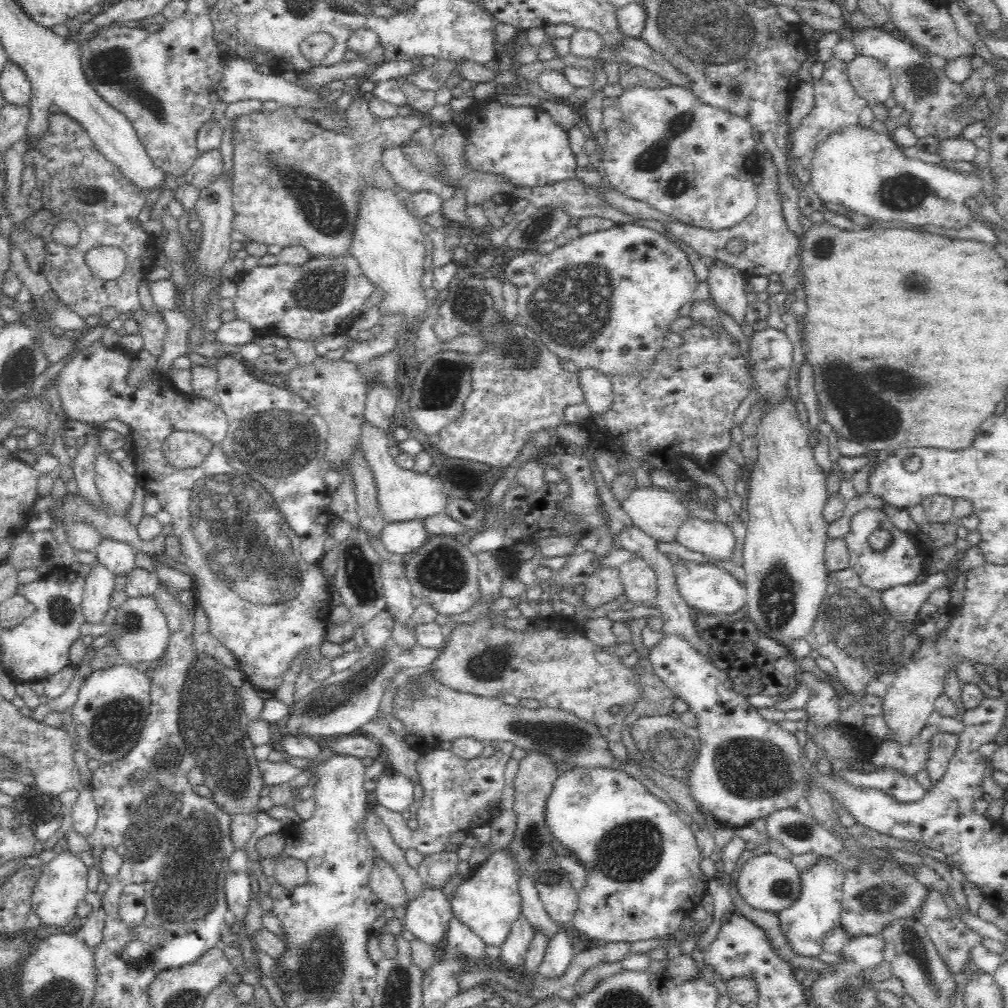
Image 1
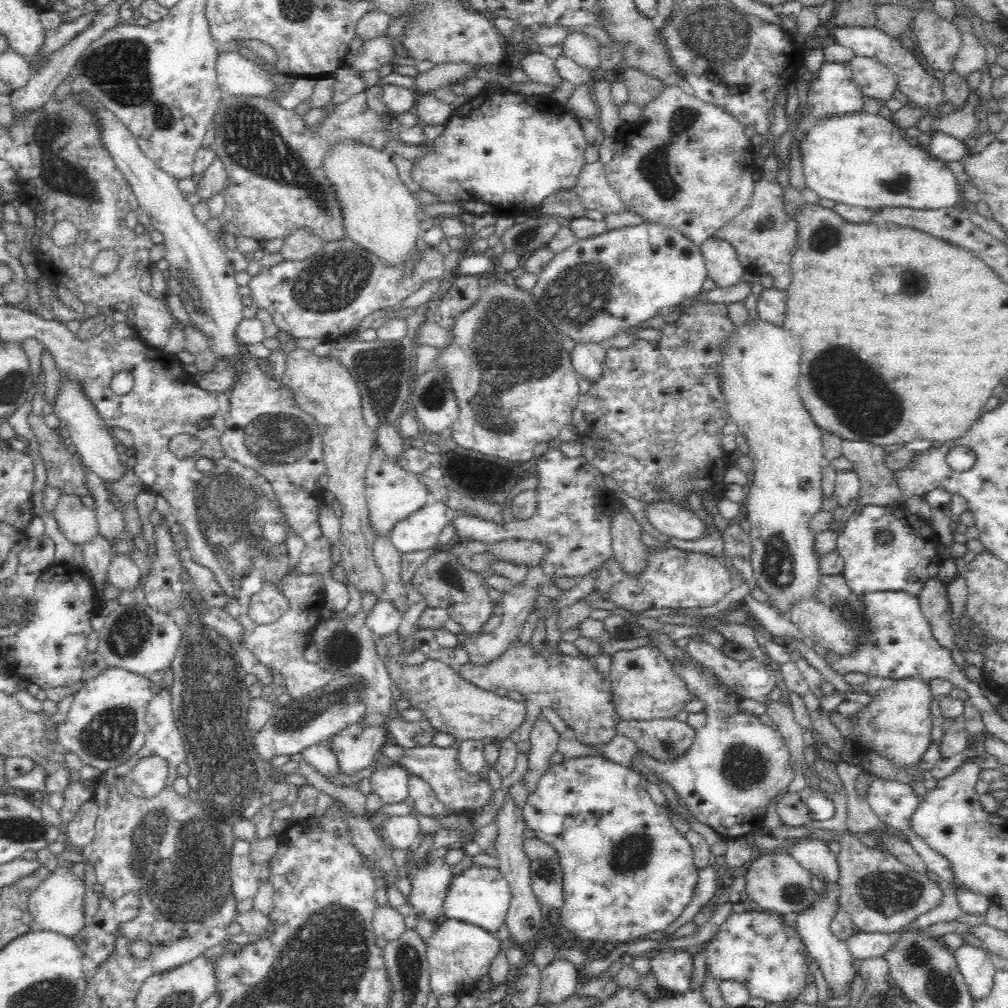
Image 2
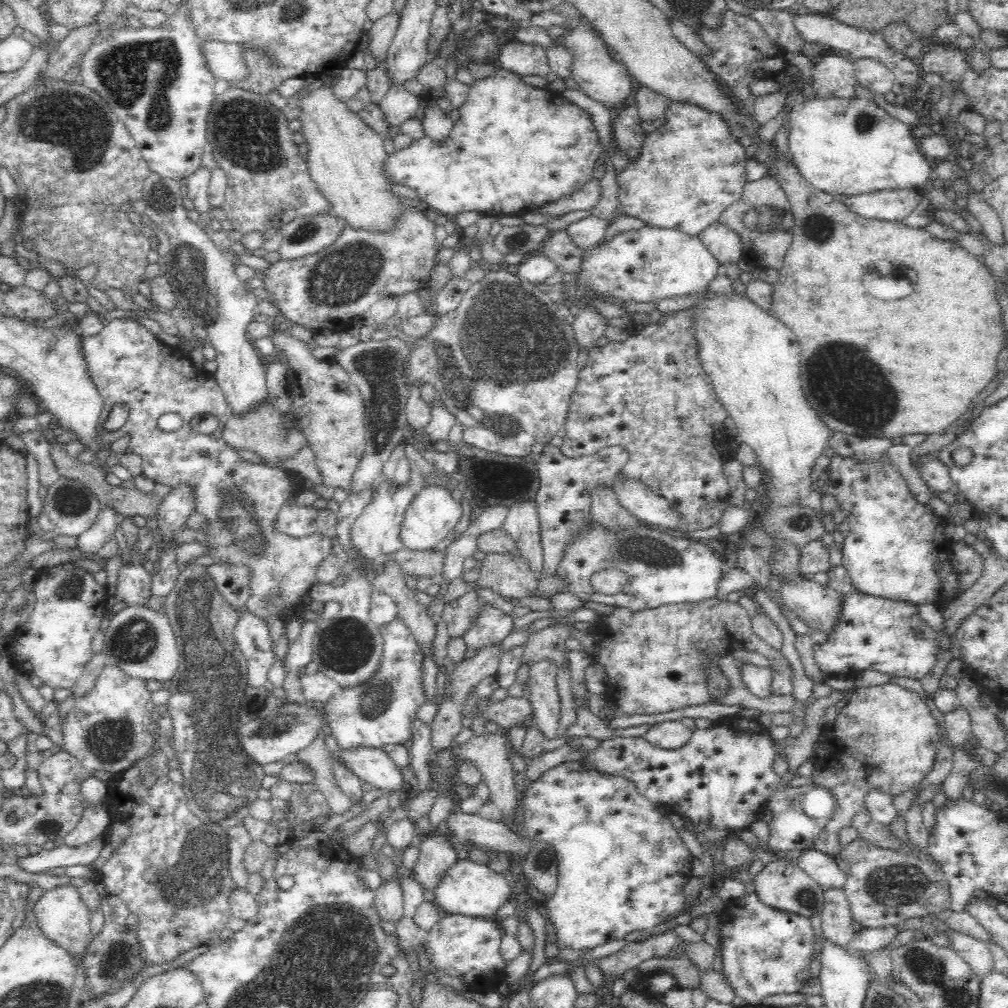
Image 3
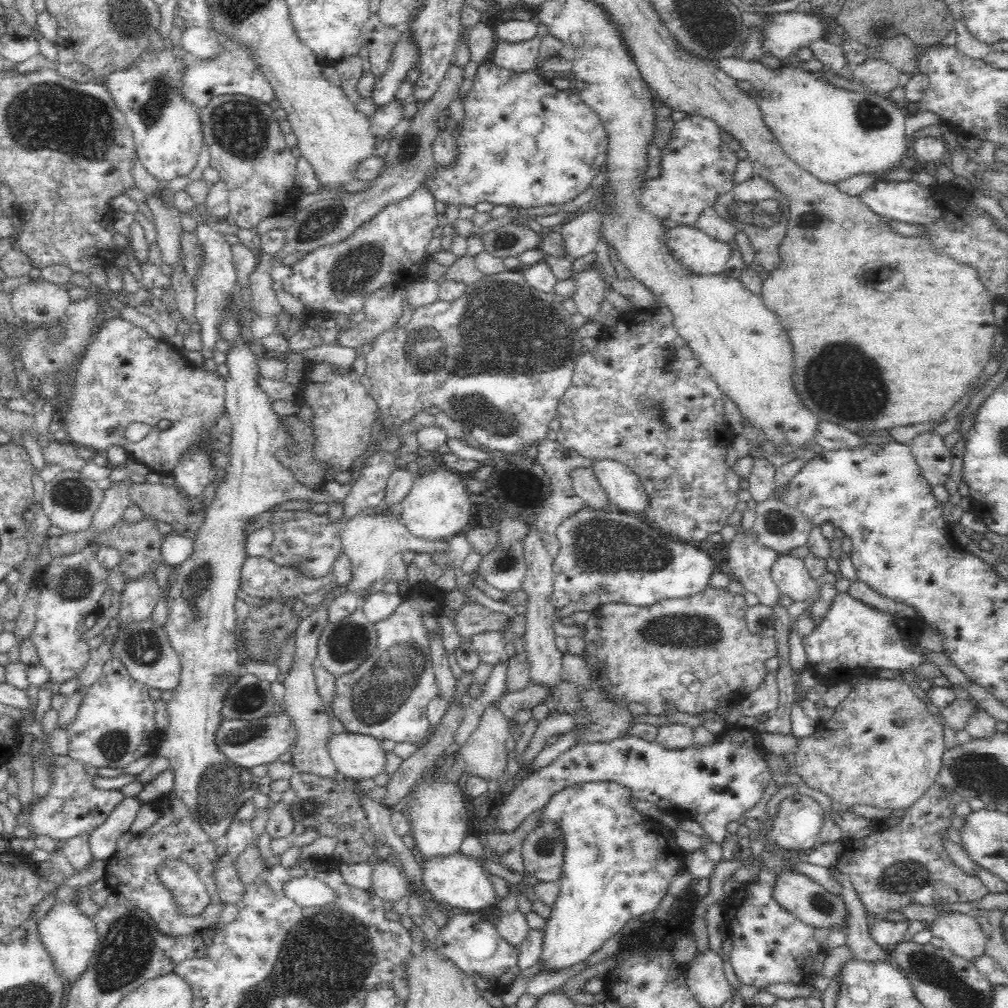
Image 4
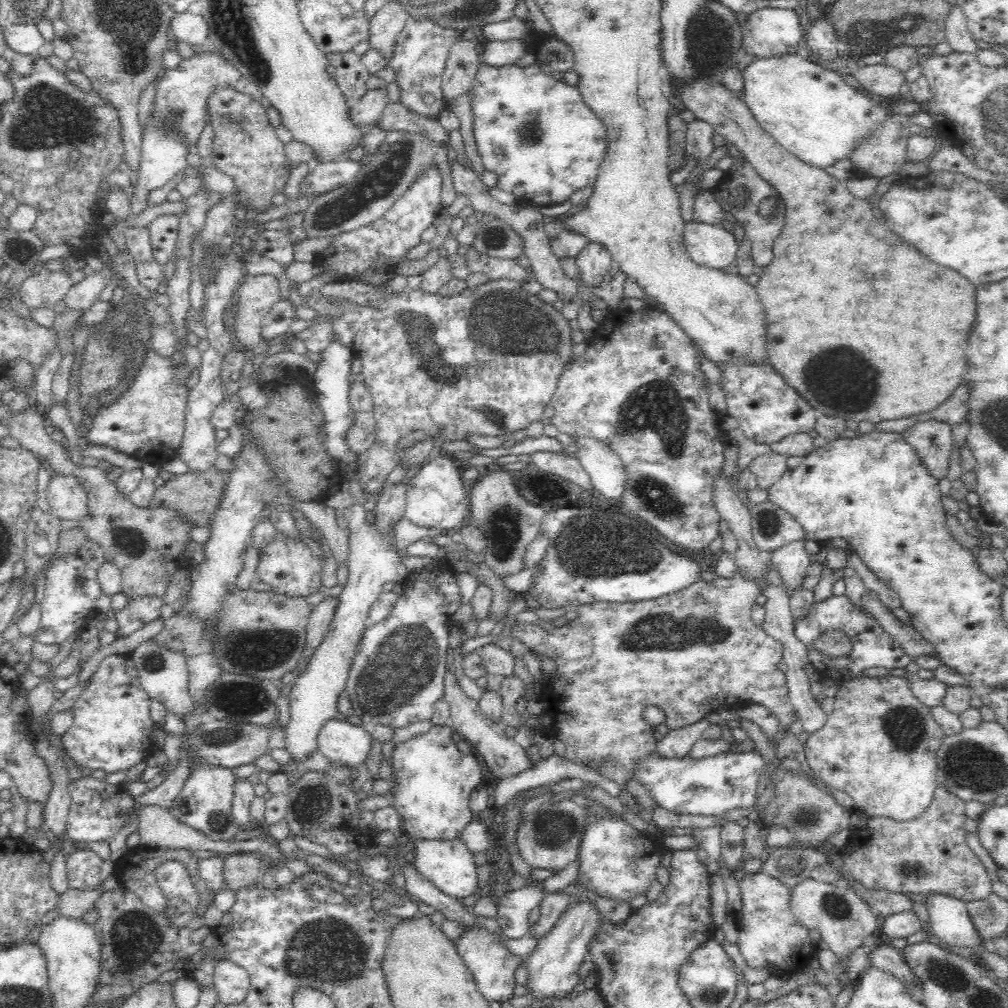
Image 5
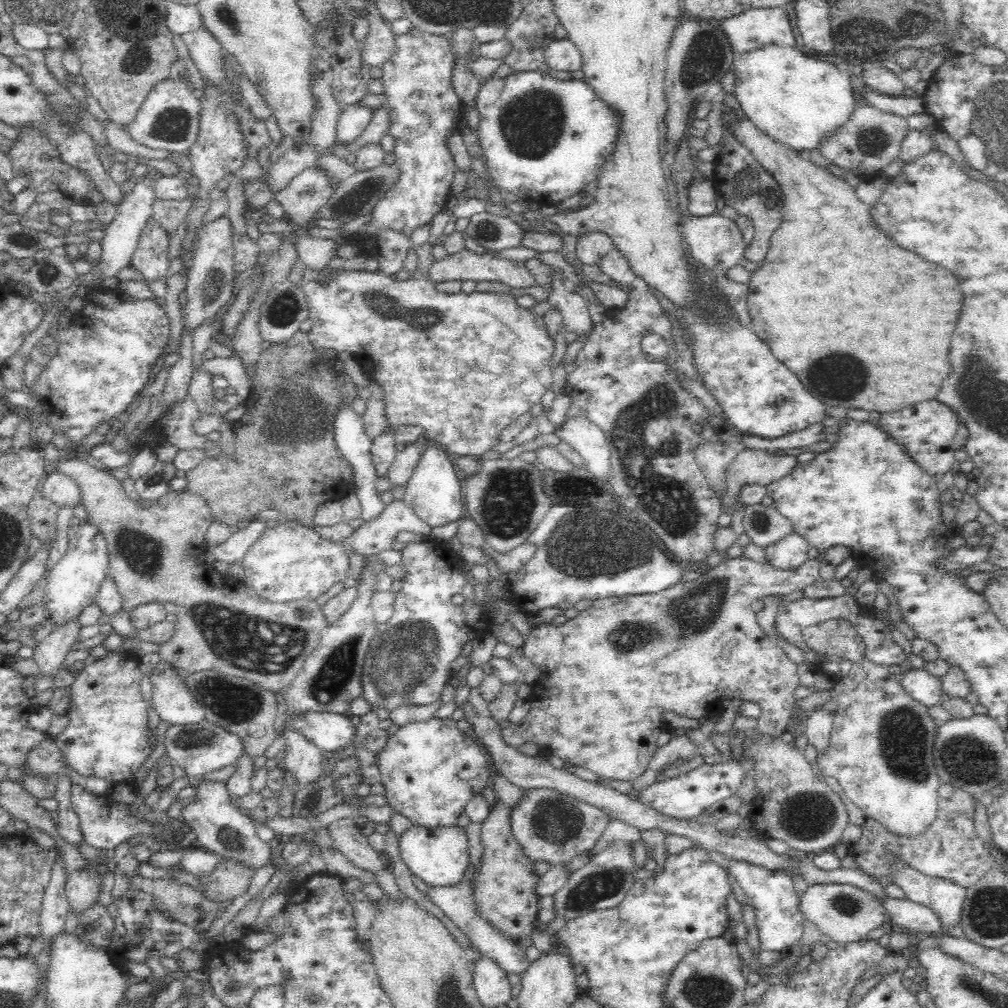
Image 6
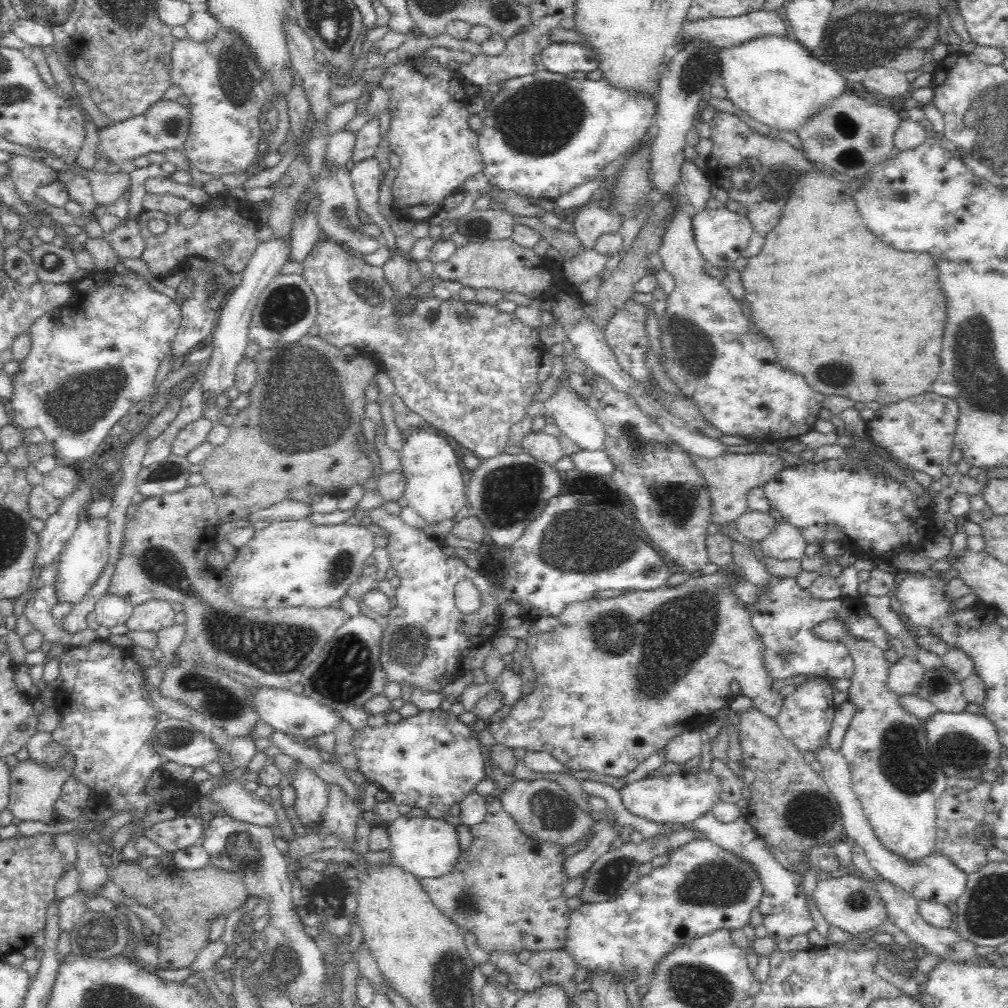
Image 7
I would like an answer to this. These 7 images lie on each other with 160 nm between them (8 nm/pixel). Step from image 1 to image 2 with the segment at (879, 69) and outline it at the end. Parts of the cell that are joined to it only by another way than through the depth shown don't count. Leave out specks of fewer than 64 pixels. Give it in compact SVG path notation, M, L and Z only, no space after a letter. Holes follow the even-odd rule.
M854 55L849 60L853 79L864 96L884 102L897 90L898 77L884 63Z

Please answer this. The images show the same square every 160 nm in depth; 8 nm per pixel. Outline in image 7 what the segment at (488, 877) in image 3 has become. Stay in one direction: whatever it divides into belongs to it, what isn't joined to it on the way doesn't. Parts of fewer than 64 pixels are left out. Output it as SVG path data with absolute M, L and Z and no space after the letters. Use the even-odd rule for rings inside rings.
M399 814L385 826L385 829L390 840L387 851L393 863L414 874L418 879L440 878L444 874L450 874L460 858L461 850L456 827L441 818L428 816L416 818Z

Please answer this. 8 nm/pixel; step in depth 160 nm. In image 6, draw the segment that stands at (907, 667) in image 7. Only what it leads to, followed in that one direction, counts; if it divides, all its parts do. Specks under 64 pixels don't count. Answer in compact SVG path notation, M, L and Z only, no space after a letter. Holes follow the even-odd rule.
M908 668L898 674L902 688L924 706L939 704L943 694L940 678L930 674L924 668Z

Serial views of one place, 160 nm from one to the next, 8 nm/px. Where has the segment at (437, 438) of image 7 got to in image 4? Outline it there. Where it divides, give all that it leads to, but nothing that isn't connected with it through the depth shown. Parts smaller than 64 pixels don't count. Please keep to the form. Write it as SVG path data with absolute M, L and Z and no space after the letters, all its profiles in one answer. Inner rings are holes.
M437 463L436 470L414 476L410 493L398 509L400 522L417 538L448 540L466 529L468 519L471 518L470 496L462 478L458 476L458 471Z

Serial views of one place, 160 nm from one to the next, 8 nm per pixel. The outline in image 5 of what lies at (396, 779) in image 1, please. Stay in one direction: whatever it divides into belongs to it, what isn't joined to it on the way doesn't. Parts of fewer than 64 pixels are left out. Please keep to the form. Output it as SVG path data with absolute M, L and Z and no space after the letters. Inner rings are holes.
M331 718L321 726L317 742L320 752L331 760L334 768L337 765L358 768L370 752L371 729L350 724L345 718Z

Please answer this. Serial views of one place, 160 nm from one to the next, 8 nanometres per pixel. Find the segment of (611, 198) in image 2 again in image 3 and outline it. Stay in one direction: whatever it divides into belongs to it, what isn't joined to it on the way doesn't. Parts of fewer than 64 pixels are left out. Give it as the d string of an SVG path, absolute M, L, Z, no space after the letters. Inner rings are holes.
M592 178L574 194L558 199L556 202L545 202L531 210L542 214L542 216L548 216L548 218L550 216L559 218L568 212L574 212L574 210L591 210L599 201L601 192L598 179Z

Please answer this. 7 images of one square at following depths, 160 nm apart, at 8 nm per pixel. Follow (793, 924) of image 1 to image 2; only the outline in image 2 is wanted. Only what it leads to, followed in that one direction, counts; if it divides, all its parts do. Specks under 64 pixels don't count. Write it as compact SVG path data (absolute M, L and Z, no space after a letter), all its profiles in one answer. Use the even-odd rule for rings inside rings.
M838 884L826 885L824 894L818 899L815 906L802 915L798 915L796 923L798 924L798 931L800 931L802 939L804 939L804 943L808 947L809 956L818 962L824 973L822 976L828 985L828 996L831 996L832 999L844 998L844 1000L850 1000L852 983L854 982L854 978L859 976L856 968L854 968L855 958L848 950L846 941L836 938L830 930L832 916L840 908L840 904L838 903L839 891Z

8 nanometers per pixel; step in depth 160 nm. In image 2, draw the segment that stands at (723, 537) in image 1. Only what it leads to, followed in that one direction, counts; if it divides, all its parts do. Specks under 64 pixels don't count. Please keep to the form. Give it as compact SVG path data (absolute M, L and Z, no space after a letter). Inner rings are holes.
M667 501L648 502L644 516L656 530L671 538L692 540L705 533L702 521L693 511Z

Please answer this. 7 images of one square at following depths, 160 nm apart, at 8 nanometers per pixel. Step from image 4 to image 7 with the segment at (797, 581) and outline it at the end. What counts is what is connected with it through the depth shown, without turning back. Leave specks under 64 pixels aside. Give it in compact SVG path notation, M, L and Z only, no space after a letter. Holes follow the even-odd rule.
M778 512L770 516L775 520L774 526L762 540L759 540L762 556L772 556L780 560L802 558L808 541L796 526L784 521Z

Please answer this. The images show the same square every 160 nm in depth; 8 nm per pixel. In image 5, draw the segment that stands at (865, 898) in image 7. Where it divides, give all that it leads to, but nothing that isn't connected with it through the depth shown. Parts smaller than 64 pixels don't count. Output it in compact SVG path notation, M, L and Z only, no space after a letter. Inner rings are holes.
M810 878L797 885L791 893L791 910L798 923L809 929L820 930L821 939L828 943L837 957L845 957L852 949L877 936L883 924L883 916L876 914L854 891L840 885Z

